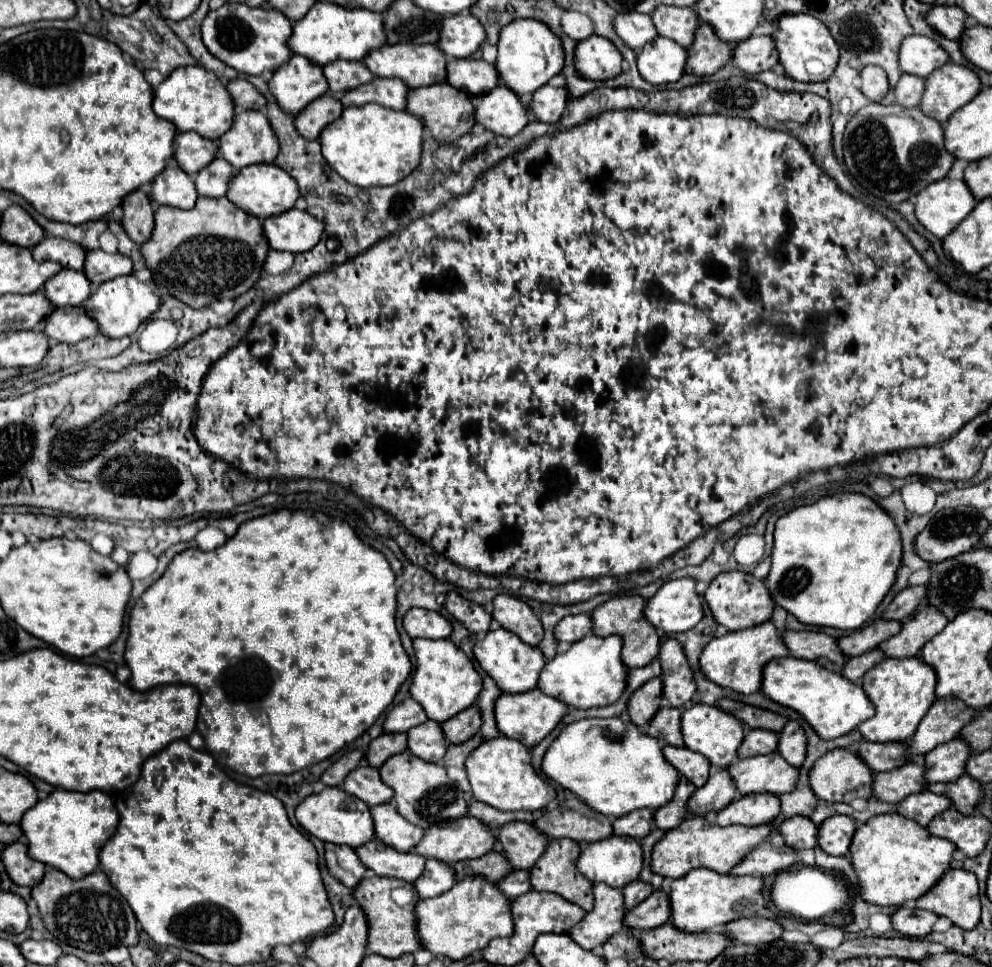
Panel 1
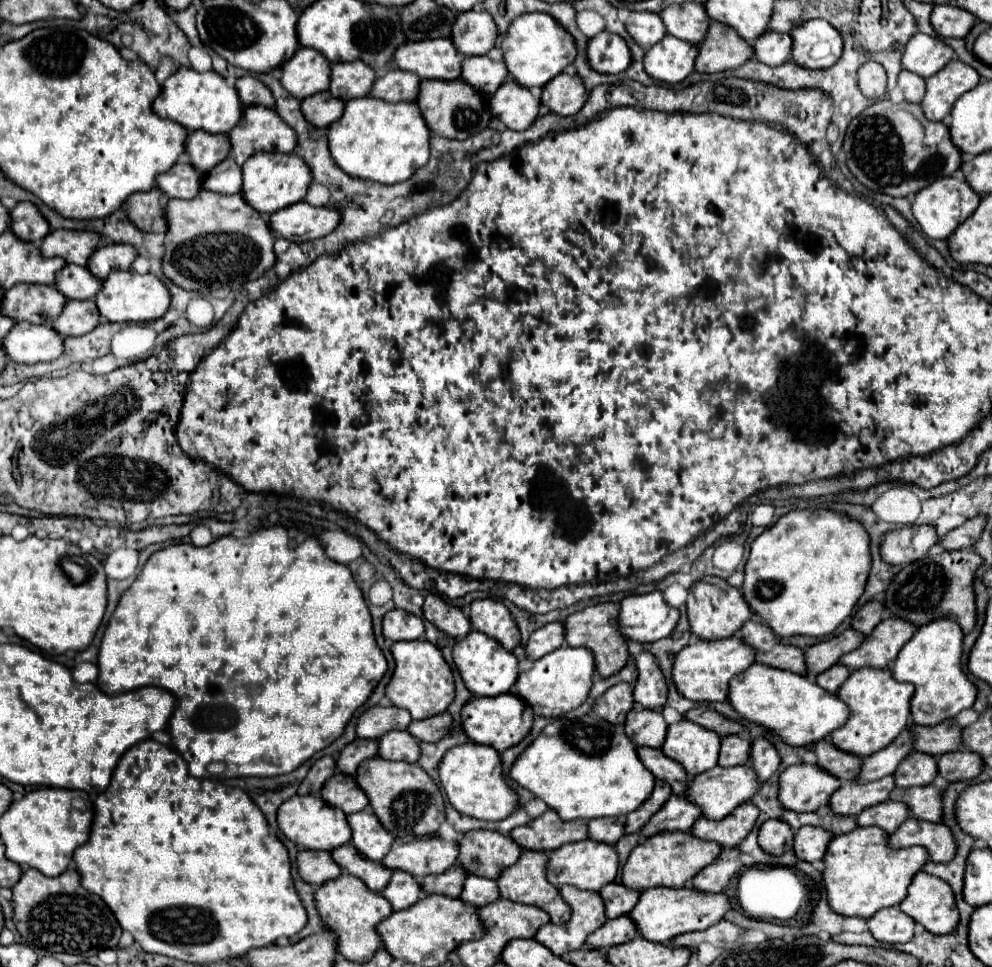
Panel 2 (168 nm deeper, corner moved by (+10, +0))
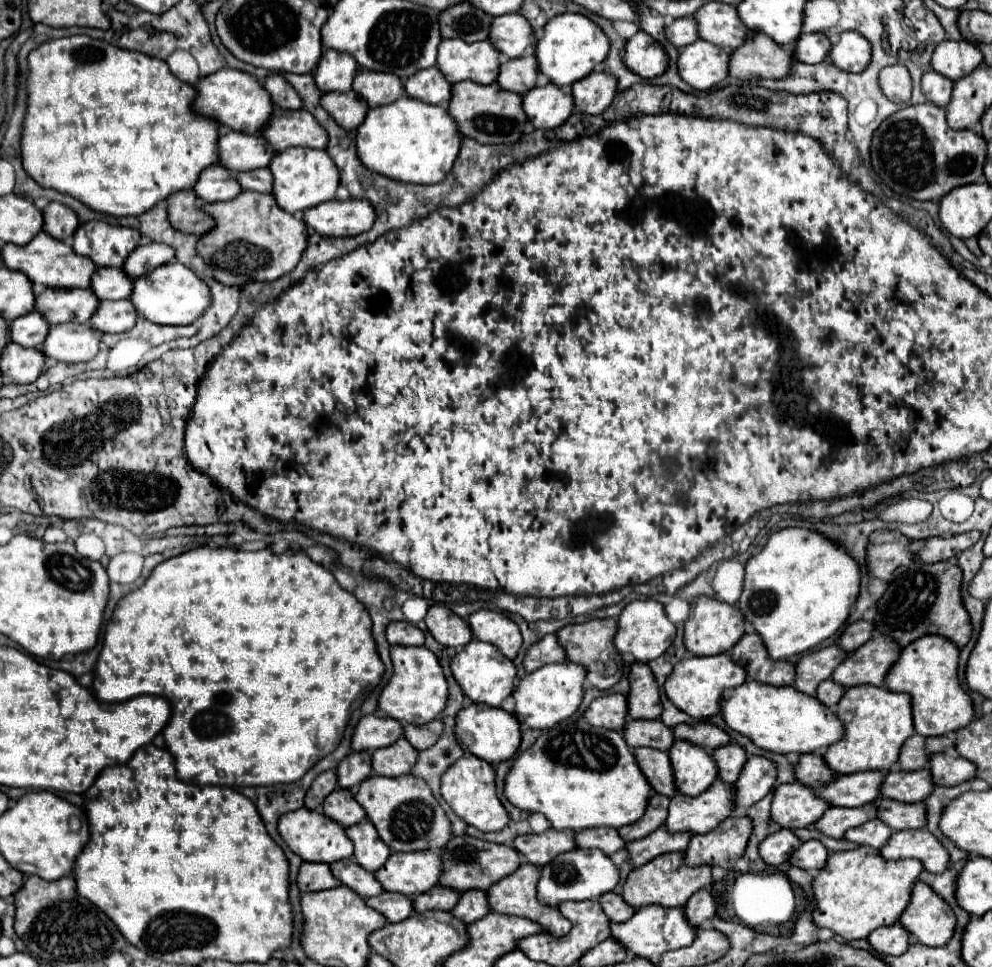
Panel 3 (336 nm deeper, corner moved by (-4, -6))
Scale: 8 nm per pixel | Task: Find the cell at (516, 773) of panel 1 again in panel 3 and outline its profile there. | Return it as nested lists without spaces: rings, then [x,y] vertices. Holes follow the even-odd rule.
[[[464,754],[458,762],[454,762],[454,766],[450,766],[450,770],[446,770],[446,774],[442,774],[440,794],[448,802],[448,806],[454,810],[456,816],[460,816],[466,824],[482,832],[498,832],[510,822],[504,806],[496,798],[492,766],[476,756]]]

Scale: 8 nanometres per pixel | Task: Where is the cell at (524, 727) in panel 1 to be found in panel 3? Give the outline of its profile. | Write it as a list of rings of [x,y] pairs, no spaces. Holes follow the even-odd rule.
[[[470,704],[458,712],[454,734],[464,752],[486,760],[488,764],[498,764],[512,758],[520,746],[520,724],[516,722],[516,716],[502,708],[490,708],[482,704]]]

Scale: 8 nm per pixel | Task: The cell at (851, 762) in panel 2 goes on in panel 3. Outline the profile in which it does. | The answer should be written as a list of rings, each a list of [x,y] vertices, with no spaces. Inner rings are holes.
[[[802,754],[794,766],[794,776],[800,784],[812,786],[814,790],[826,786],[836,778],[836,774],[826,766],[822,756],[818,754]]]

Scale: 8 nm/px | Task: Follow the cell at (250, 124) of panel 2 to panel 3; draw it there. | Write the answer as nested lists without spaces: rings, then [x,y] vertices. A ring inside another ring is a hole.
[[[304,108],[274,112],[270,124],[262,130],[262,136],[270,142],[270,146],[276,152],[282,152],[290,146],[304,146],[304,148],[328,146],[326,130]]]

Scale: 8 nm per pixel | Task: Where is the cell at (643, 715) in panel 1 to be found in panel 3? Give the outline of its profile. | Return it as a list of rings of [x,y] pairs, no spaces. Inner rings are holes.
[[[608,694],[602,698],[596,698],[584,712],[584,720],[590,726],[608,728],[622,732],[626,722],[626,696],[622,694]]]

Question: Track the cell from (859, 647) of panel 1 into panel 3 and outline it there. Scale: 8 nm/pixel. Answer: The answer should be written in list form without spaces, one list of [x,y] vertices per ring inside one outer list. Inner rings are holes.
[[[828,646],[822,650],[816,650],[812,654],[806,654],[800,658],[800,662],[796,664],[796,678],[794,678],[794,688],[798,692],[816,694],[816,686],[822,680],[828,680],[830,674],[834,672],[834,668],[846,658],[848,654],[842,652],[838,646]]]

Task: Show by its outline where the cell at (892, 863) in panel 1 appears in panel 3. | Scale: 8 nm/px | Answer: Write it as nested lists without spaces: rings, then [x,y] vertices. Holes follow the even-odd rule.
[[[868,846],[834,852],[812,882],[812,894],[816,898],[812,922],[818,928],[832,930],[844,942],[866,938],[872,930],[898,922],[910,902],[910,892],[920,872],[922,864],[918,860],[884,860],[878,850]]]

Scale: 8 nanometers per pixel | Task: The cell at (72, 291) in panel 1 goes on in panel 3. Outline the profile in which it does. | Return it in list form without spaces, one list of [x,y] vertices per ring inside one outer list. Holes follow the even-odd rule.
[[[96,268],[92,276],[92,290],[100,300],[130,298],[134,280],[130,280],[130,276],[122,268]]]

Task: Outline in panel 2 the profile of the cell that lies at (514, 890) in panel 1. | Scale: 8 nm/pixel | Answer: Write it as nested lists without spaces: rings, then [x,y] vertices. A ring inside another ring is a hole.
[[[468,876],[460,898],[480,908],[480,904],[490,904],[500,898],[500,890],[496,880],[484,880],[484,876]]]

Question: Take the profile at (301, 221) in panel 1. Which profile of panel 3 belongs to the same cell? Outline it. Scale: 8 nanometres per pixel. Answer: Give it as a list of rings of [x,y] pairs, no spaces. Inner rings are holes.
[[[364,198],[330,200],[304,210],[304,222],[320,236],[356,236],[370,230],[374,220],[374,206]]]

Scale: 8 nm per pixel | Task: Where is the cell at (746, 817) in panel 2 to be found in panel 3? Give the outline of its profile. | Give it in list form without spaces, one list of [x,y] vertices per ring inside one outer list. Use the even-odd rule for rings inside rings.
[[[730,816],[718,828],[696,834],[684,852],[684,862],[688,866],[720,866],[724,870],[734,870],[736,860],[744,854],[746,842],[750,838],[752,824],[746,816]]]

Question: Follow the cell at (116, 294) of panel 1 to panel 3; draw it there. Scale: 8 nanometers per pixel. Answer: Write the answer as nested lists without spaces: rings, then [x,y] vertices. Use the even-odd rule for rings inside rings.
[[[174,260],[170,264],[162,264],[154,268],[150,274],[142,278],[136,278],[132,302],[136,304],[140,316],[144,316],[146,320],[156,324],[178,326],[178,324],[192,324],[194,320],[198,320],[204,314],[204,310],[210,306],[212,296],[204,280],[200,280],[188,266]]]

